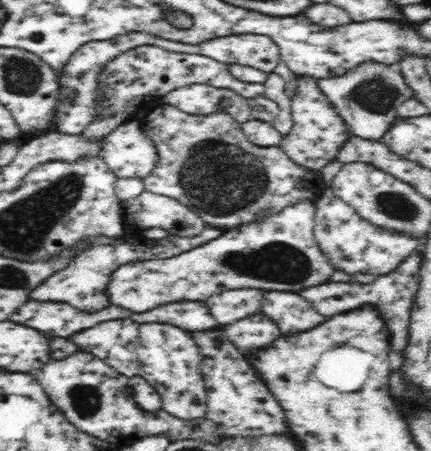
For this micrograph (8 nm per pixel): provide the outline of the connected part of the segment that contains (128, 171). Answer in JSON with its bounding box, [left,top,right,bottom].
[99,120,158,179]

